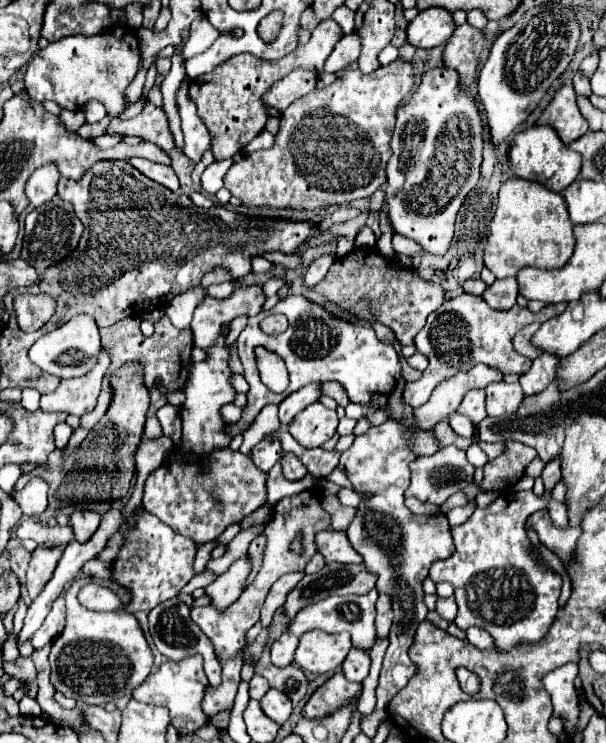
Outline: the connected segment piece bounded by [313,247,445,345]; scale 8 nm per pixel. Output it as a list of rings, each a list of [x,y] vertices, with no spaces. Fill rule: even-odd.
[[[355,249],[345,259],[337,259],[321,283],[313,287],[319,295],[327,297],[337,309],[345,313],[347,321],[373,325],[375,321],[387,325],[401,345],[413,345],[415,335],[423,329],[425,319],[443,301],[445,293],[439,285],[419,279],[411,269],[401,269],[385,261],[377,249]]]

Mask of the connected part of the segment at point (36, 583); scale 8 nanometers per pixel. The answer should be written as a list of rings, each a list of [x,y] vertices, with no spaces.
[[[35,549],[31,557],[31,565],[27,571],[27,591],[29,597],[37,597],[41,593],[41,587],[49,583],[49,577],[53,575],[53,569],[57,567],[57,561],[61,559],[63,549]]]

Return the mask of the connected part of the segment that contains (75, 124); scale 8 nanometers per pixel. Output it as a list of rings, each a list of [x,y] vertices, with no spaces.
[[[61,109],[59,121],[65,125],[65,129],[77,131],[85,123],[85,115],[83,115],[83,111],[65,111],[65,109]]]

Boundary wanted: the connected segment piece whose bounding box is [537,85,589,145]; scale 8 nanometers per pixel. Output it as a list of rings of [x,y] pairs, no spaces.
[[[563,85],[553,95],[551,103],[543,109],[537,123],[551,125],[565,145],[569,145],[571,141],[579,139],[589,131],[589,125],[585,117],[581,117],[581,111],[577,107],[577,95],[573,91],[573,85]]]

